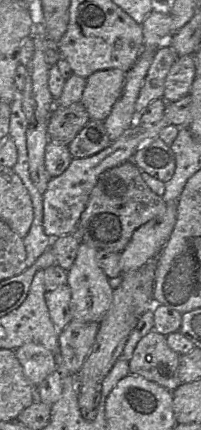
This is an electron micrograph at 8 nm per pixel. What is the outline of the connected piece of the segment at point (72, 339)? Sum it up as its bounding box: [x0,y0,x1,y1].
[58,320,99,375]

